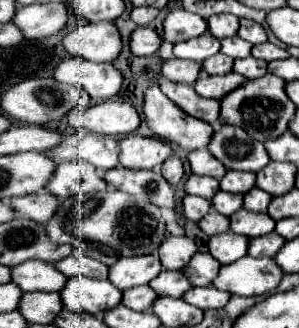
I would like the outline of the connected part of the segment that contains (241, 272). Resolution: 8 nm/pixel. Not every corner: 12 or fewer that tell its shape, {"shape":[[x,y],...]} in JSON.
{"shape":[[245,256],[221,266],[213,286],[237,296],[273,292],[283,270]]}

